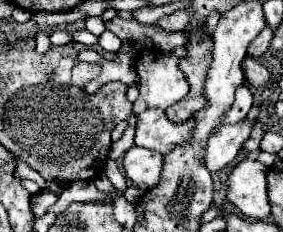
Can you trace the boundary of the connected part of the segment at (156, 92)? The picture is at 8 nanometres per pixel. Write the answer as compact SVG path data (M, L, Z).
M145 50L135 70L139 76L139 98L133 104L133 114L149 108L167 110L189 92L189 82L179 70L179 58L173 52L153 54L153 50Z

